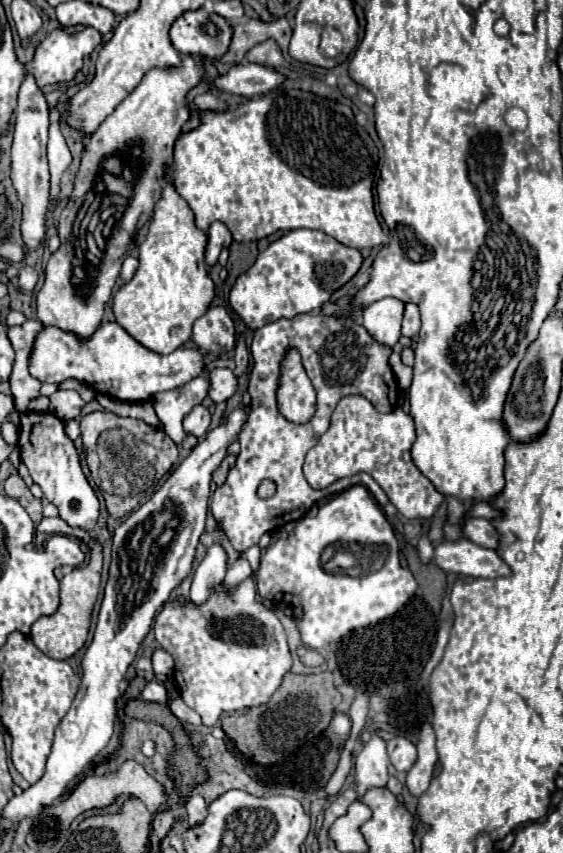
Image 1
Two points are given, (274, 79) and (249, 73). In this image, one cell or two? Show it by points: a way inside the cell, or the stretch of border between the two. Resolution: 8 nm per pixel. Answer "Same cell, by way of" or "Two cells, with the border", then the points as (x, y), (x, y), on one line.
Same cell, by way of (262, 73)

